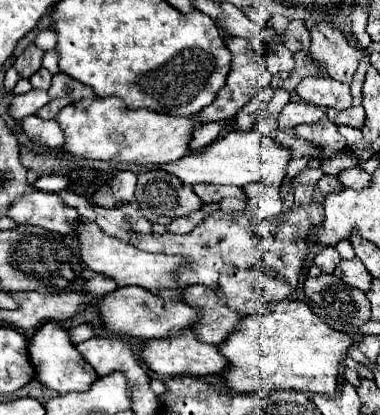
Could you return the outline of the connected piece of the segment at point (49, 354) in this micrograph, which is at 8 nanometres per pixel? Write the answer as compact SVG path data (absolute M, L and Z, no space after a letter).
M45 323L39 327L37 335L33 335L33 339L29 341L29 357L33 361L33 367L37 371L39 381L49 387L55 389L57 393L69 393L69 391L85 391L93 385L93 381L97 379L97 373L93 367L87 365L87 361L81 357L81 353L77 353L75 345L71 343L71 337L65 329L61 329L57 323Z

